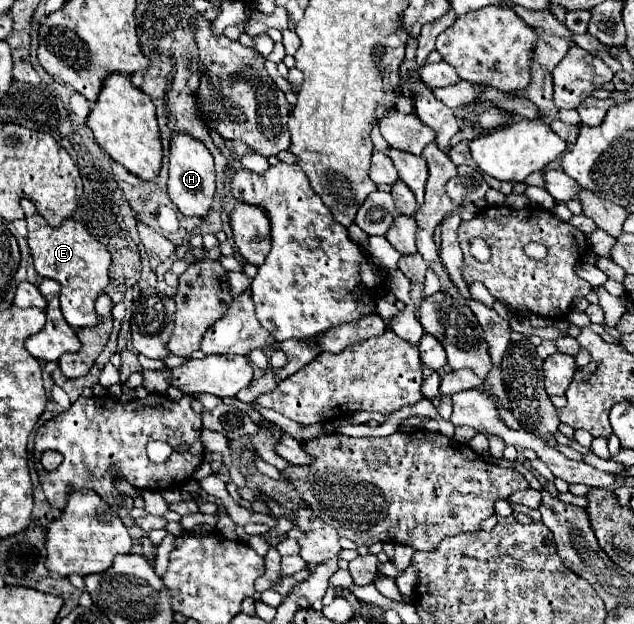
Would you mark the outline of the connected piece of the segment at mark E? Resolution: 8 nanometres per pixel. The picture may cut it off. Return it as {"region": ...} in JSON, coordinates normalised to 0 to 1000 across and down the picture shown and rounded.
{"region":[[[46,319],[33,322],[33,332],[39,338],[43,351],[43,386],[52,409],[55,434],[65,444],[77,444],[96,454],[96,498],[103,514],[115,524],[150,524],[156,518],[150,502],[150,482],[156,473],[162,473],[169,454],[172,454],[172,428],[175,428],[175,409],[169,396],[153,386],[128,357],[118,351],[106,351],[96,364],[80,364],[68,345],[55,335],[55,329]]]}

